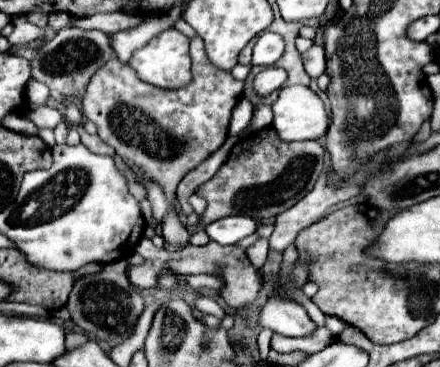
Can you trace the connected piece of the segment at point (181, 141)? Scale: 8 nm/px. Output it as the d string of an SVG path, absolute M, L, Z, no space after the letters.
M199 36L191 38L190 57L193 60L193 84L175 92L161 92L137 80L135 72L127 64L119 64L117 58L111 58L93 74L81 100L83 116L97 126L99 138L109 144L125 164L131 162L135 168L139 168L145 180L159 184L171 204L175 204L175 188L183 180L183 176L197 164L201 164L207 156L211 156L225 142L233 106L241 100L245 86L245 82L235 80L229 72L221 72L219 68L213 68L209 64L203 50L203 40Z

